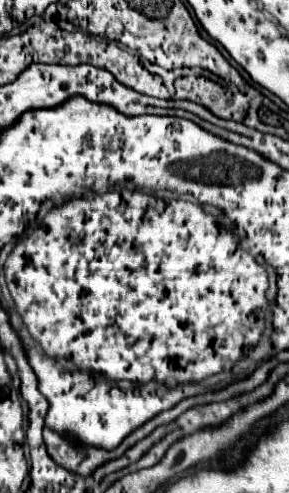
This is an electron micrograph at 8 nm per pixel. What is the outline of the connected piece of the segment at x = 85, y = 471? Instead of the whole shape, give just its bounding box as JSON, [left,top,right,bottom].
[43,401,183,475]

